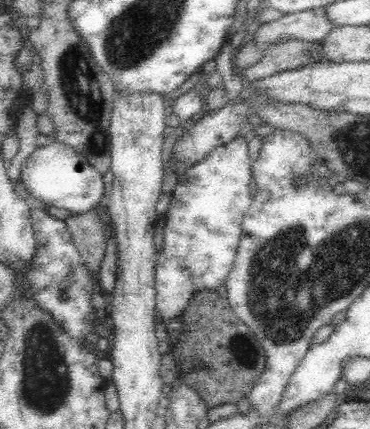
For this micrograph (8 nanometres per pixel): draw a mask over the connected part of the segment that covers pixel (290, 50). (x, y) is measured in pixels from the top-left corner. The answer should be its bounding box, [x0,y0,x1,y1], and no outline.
[235,38,323,82]

